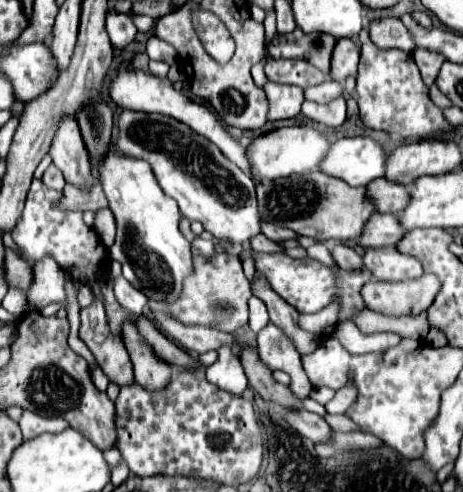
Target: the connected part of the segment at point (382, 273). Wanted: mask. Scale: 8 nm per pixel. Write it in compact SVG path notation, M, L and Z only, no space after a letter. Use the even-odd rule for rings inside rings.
M395 247L367 249L365 267L377 281L407 281L423 275L421 263L417 259L401 255Z

